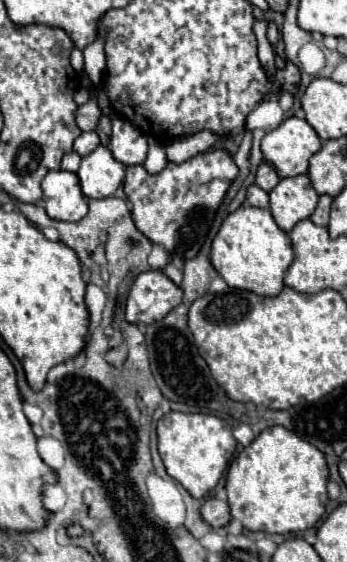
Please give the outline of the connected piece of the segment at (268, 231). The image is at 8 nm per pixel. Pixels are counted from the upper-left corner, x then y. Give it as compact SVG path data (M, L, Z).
M242 205L224 219L212 241L210 259L230 287L246 289L262 297L276 297L284 287L284 275L294 261L294 253L288 233L276 225L268 209Z

